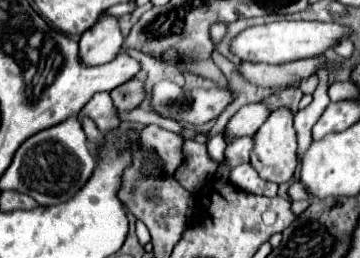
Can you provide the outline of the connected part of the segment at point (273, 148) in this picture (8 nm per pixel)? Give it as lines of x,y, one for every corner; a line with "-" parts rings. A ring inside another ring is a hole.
278,108
270,114
270,118
262,124
262,128
254,134
254,150
250,152
250,164
256,168
256,172
260,174
260,178
268,180
268,182
288,182
292,180
296,166
298,166
298,158
296,158
296,130
292,126
292,112
286,108

